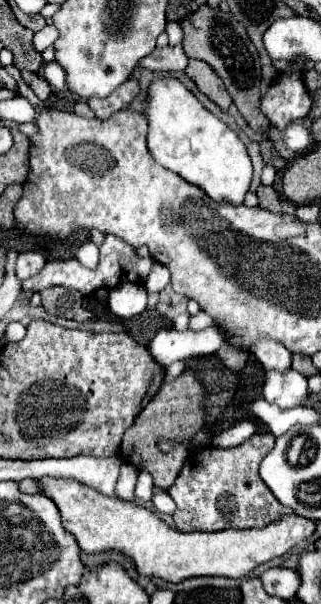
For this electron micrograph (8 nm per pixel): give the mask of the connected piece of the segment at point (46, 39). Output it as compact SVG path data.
M45 26L33 34L33 46L39 52L39 46L53 46L57 40L57 28L55 26Z

